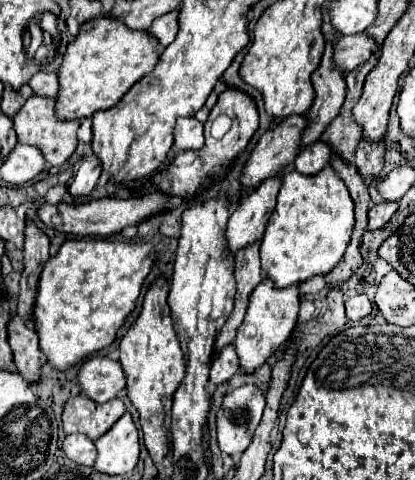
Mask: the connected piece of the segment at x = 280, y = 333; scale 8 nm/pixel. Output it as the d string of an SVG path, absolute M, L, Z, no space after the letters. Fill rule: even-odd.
M263 280L253 294L249 296L249 308L245 320L237 328L235 348L239 356L241 370L245 374L253 374L259 370L271 356L275 356L283 344L291 338L293 328L297 324L299 312L299 288L273 288L271 280Z

